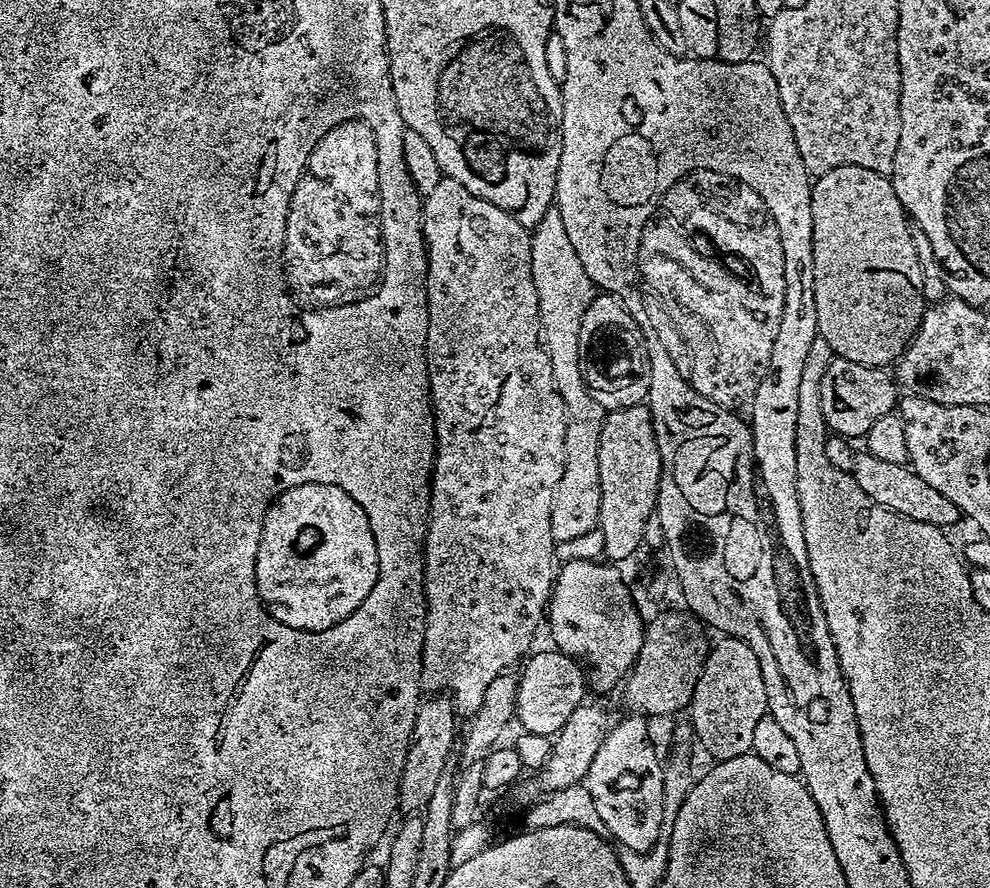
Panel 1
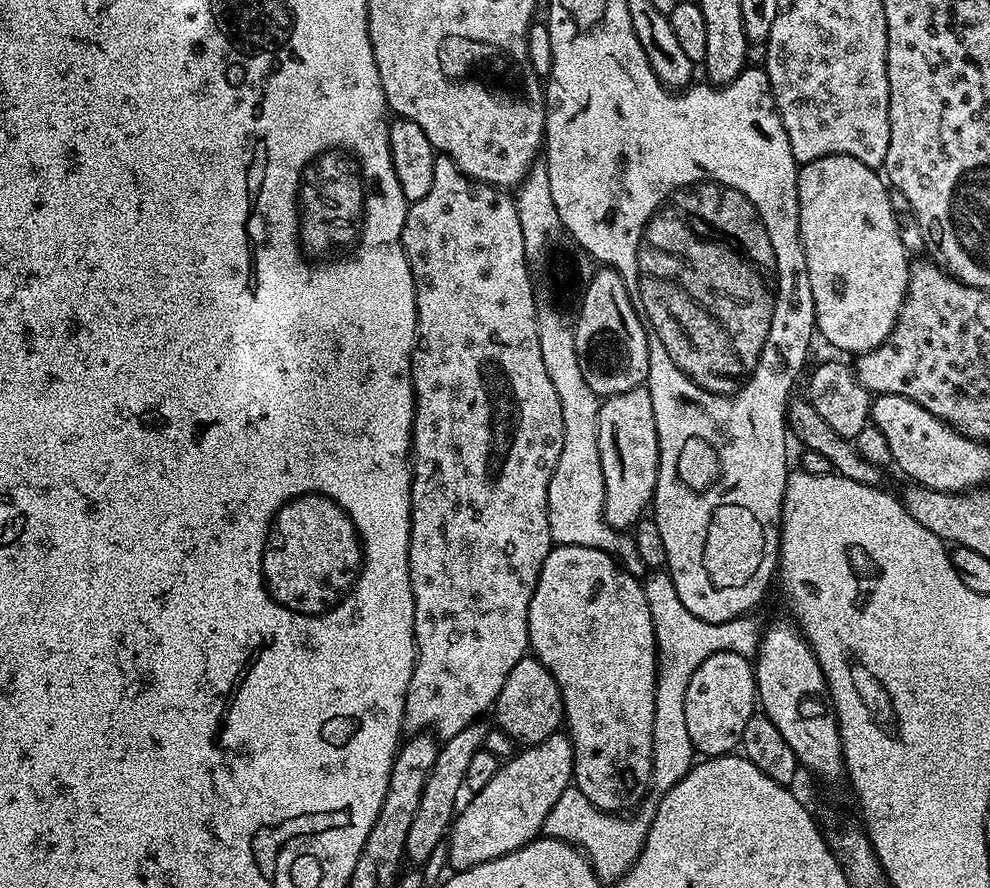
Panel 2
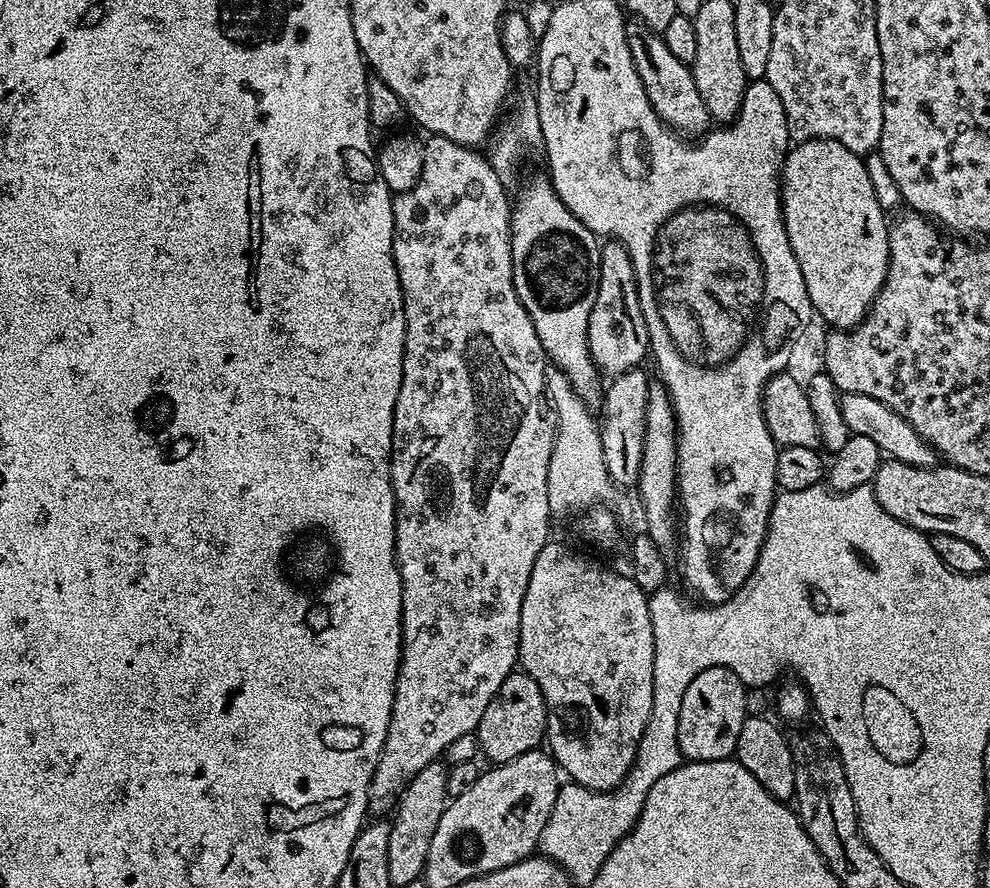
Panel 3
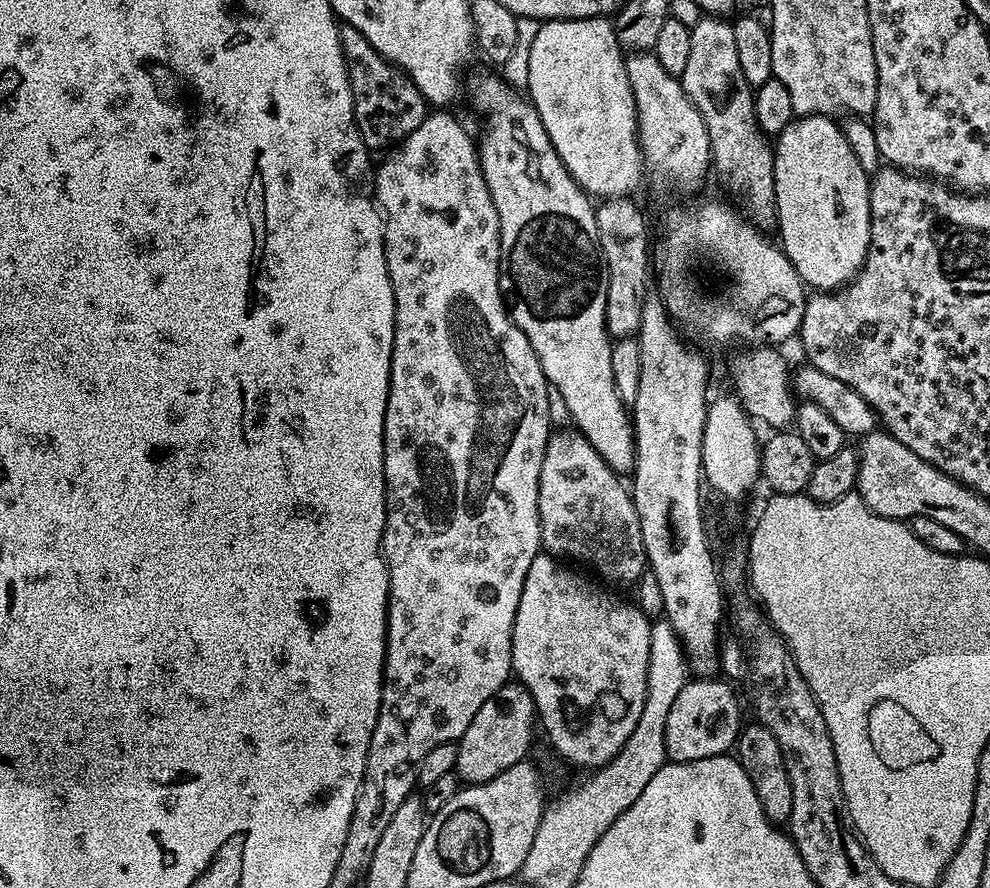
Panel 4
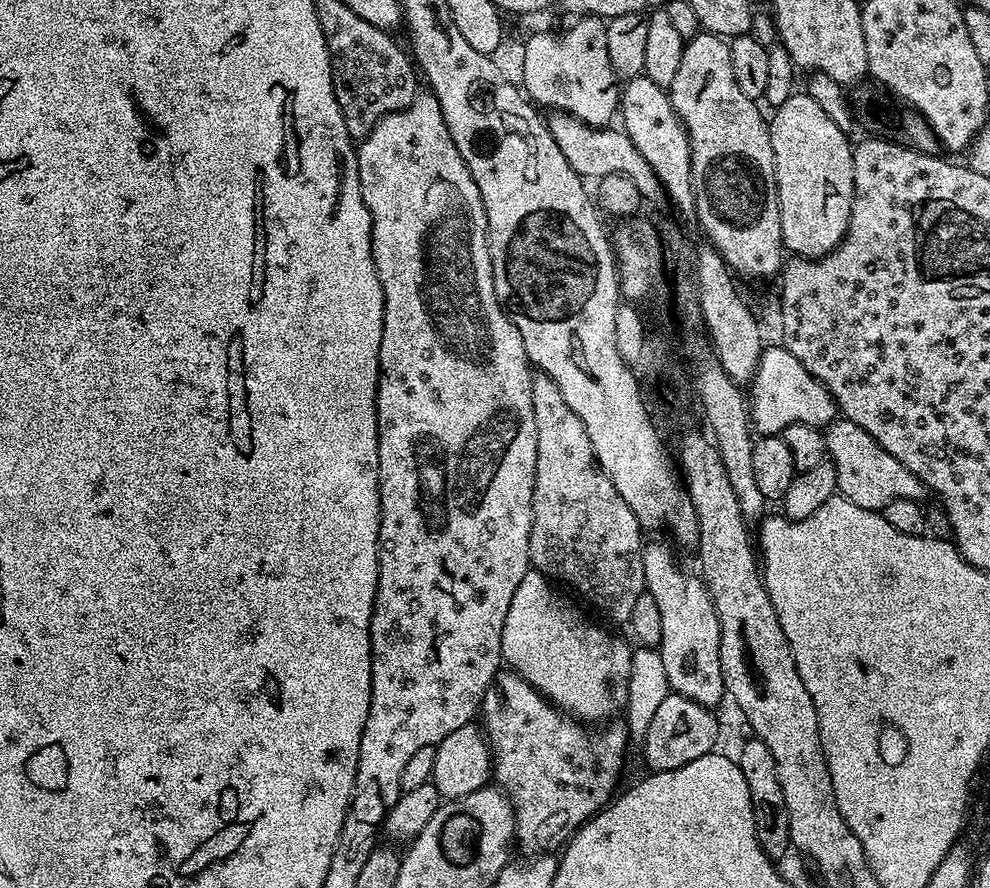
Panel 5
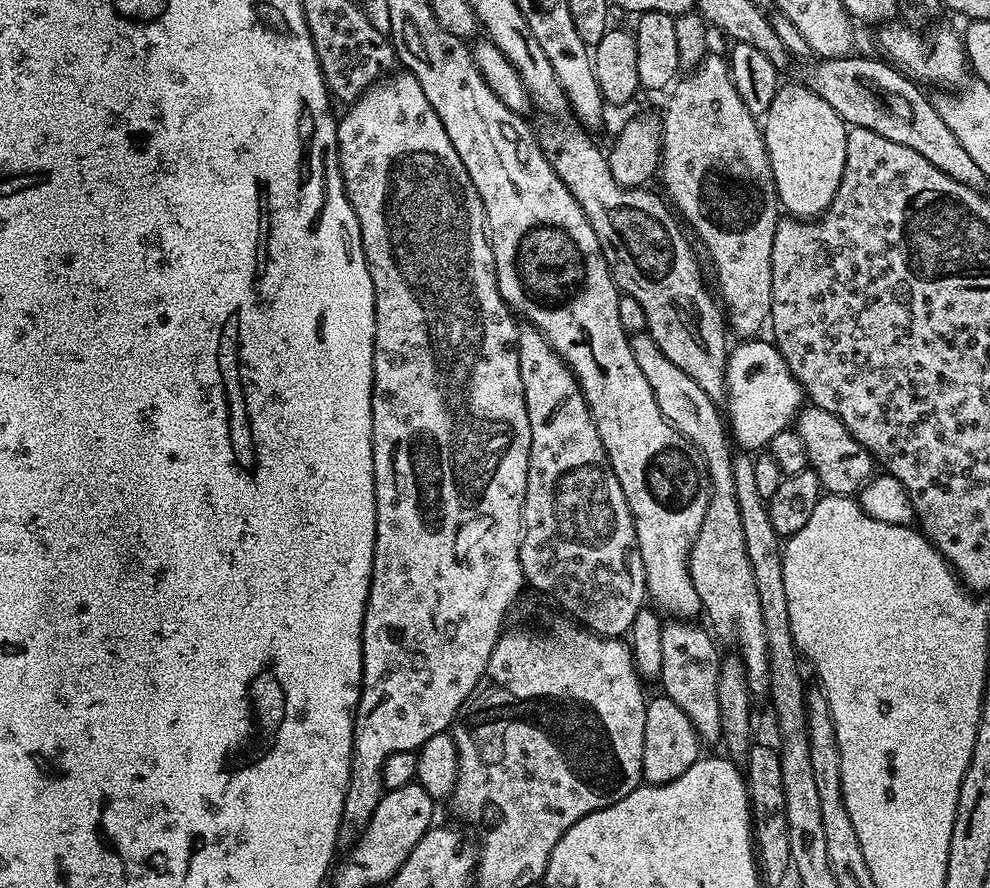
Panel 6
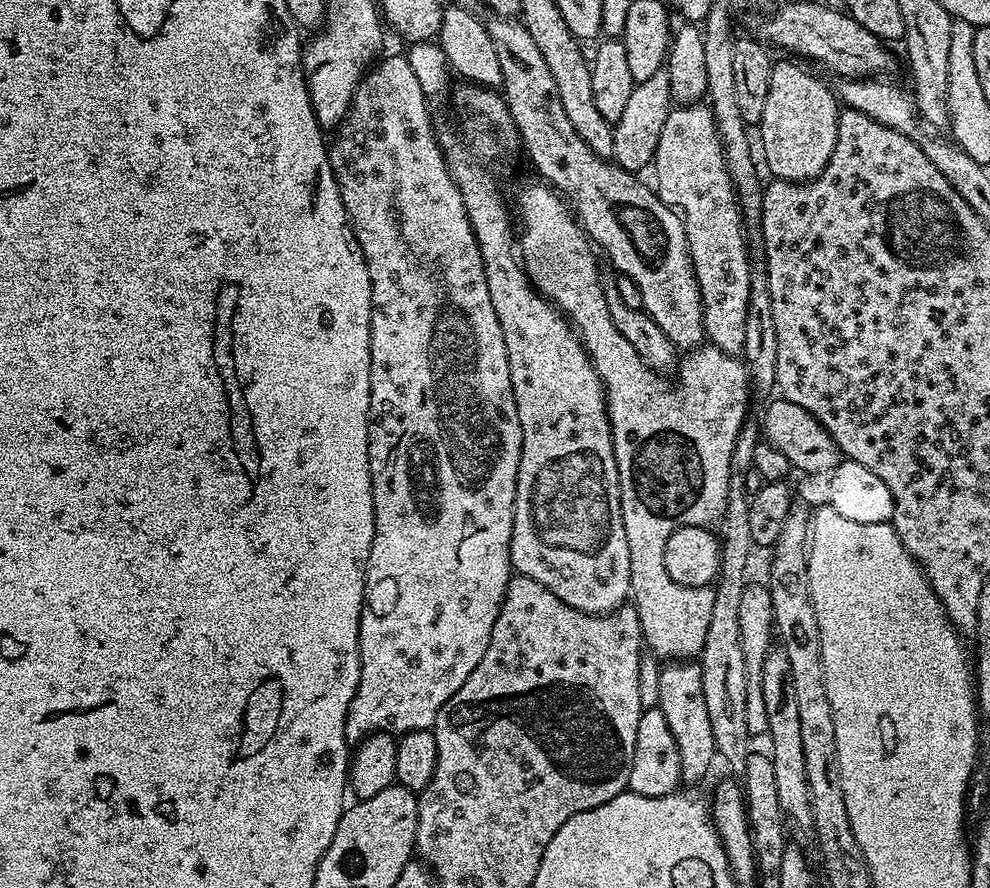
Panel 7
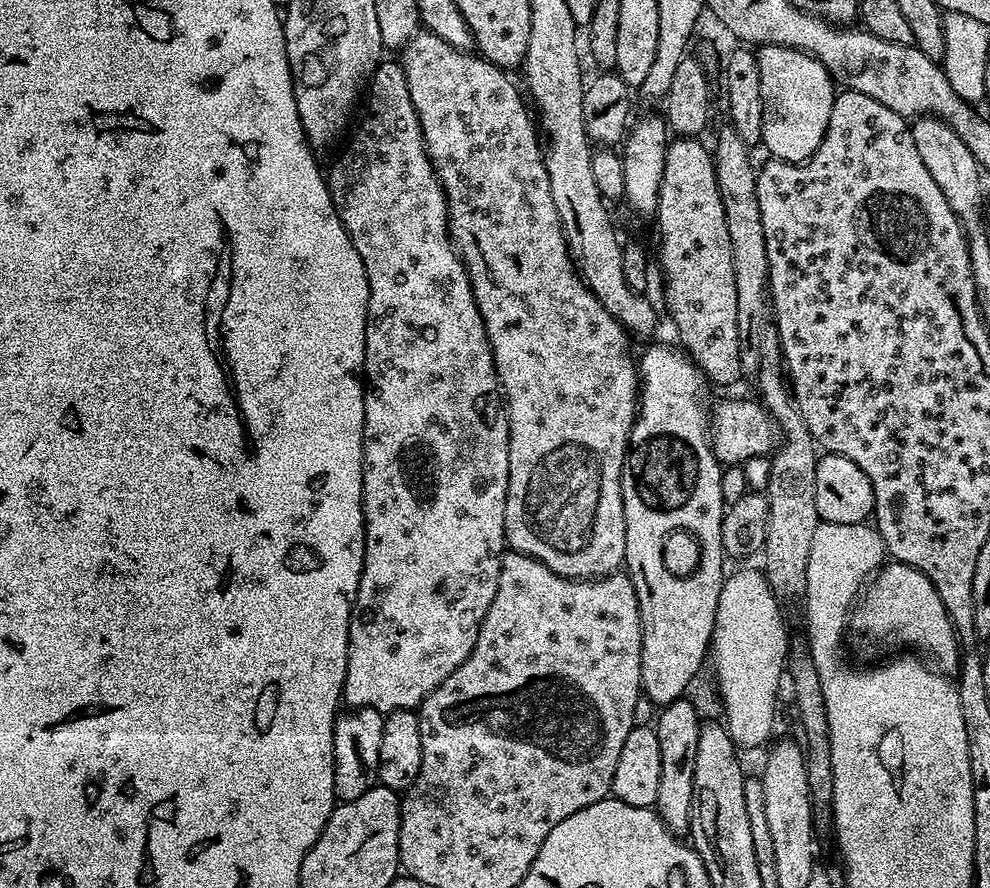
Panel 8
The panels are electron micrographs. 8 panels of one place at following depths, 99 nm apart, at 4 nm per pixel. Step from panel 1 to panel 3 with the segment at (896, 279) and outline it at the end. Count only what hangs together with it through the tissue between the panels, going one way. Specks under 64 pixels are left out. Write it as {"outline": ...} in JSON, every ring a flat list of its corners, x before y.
{"outline":[[801,140,789,151,784,158,784,167,780,173,780,201,782,202,782,214,786,226,786,238,790,238,790,250,794,250,794,258,798,258,798,270,802,270,802,282,806,282,806,294,812,303,812,311,817,317,820,316,826,323,832,324,836,330,851,330,861,324,864,315,872,307,874,298,879,294,884,285,884,279,888,273,888,230,889,221,886,211,878,204,874,196,874,189,870,184,870,177,866,172,863,159,855,156,846,146,842,146,833,140]]}

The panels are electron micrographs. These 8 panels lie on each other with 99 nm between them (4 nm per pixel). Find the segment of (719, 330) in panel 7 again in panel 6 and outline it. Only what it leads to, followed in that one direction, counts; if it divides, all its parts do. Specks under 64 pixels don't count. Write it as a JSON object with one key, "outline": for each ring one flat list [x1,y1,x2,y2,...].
{"outline":[[709,54,685,76,688,77,684,81,681,79,671,89,672,97,664,108,658,176,664,179,671,207,679,213,690,232,692,227,691,235,700,239,701,246,712,259,716,284,720,287,718,300,726,313,726,324,731,335,740,336,736,338,746,341,759,337,772,315,770,250,774,250,776,224,782,219,780,201,776,199,774,174,770,170,761,125,757,117,746,110,746,102,738,98,727,59,723,55]]}

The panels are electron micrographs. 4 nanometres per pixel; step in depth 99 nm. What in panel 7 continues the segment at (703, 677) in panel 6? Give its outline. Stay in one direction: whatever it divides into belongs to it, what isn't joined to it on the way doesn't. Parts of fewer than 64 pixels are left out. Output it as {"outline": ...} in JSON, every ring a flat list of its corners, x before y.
{"outline":[[668,662,660,669,660,682,659,708,662,714,666,714,666,723,670,726,670,734,674,734,674,742,678,742,678,762,682,762,681,781,685,785,696,784,718,760,702,690,702,670,696,662]]}

